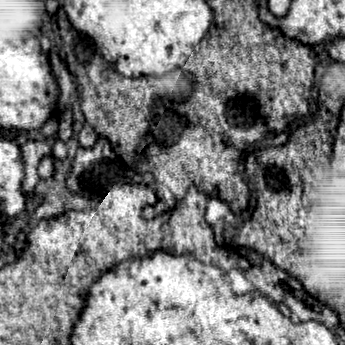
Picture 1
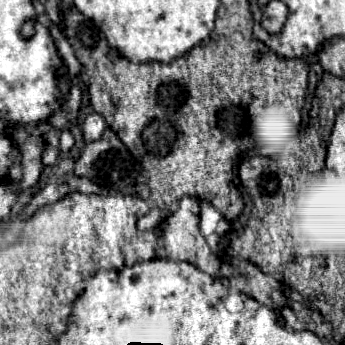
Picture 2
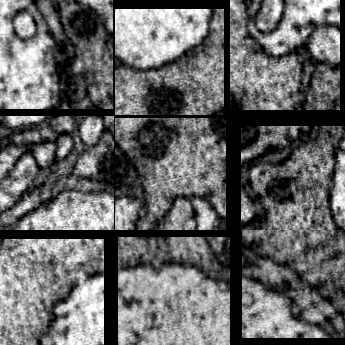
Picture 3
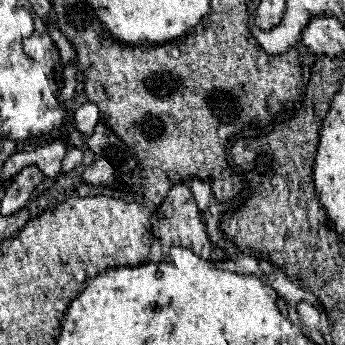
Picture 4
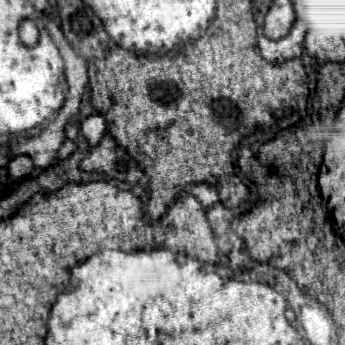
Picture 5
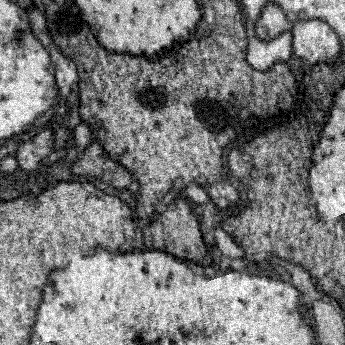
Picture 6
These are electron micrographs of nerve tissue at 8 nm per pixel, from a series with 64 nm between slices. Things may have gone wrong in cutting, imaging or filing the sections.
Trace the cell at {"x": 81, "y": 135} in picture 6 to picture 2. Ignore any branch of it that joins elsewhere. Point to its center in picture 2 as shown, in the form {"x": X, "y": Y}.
{"x": 94, "y": 127}

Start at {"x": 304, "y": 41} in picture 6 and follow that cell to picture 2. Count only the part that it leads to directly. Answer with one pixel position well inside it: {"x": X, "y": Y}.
{"x": 343, "y": 58}

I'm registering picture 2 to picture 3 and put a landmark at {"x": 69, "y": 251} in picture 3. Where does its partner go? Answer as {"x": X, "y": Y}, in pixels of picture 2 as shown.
{"x": 81, "y": 242}

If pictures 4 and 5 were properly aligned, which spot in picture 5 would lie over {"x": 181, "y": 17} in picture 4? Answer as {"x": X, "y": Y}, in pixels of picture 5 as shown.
{"x": 187, "y": 27}

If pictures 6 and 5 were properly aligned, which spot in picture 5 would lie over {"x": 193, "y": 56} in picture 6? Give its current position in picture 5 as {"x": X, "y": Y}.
{"x": 204, "y": 51}

